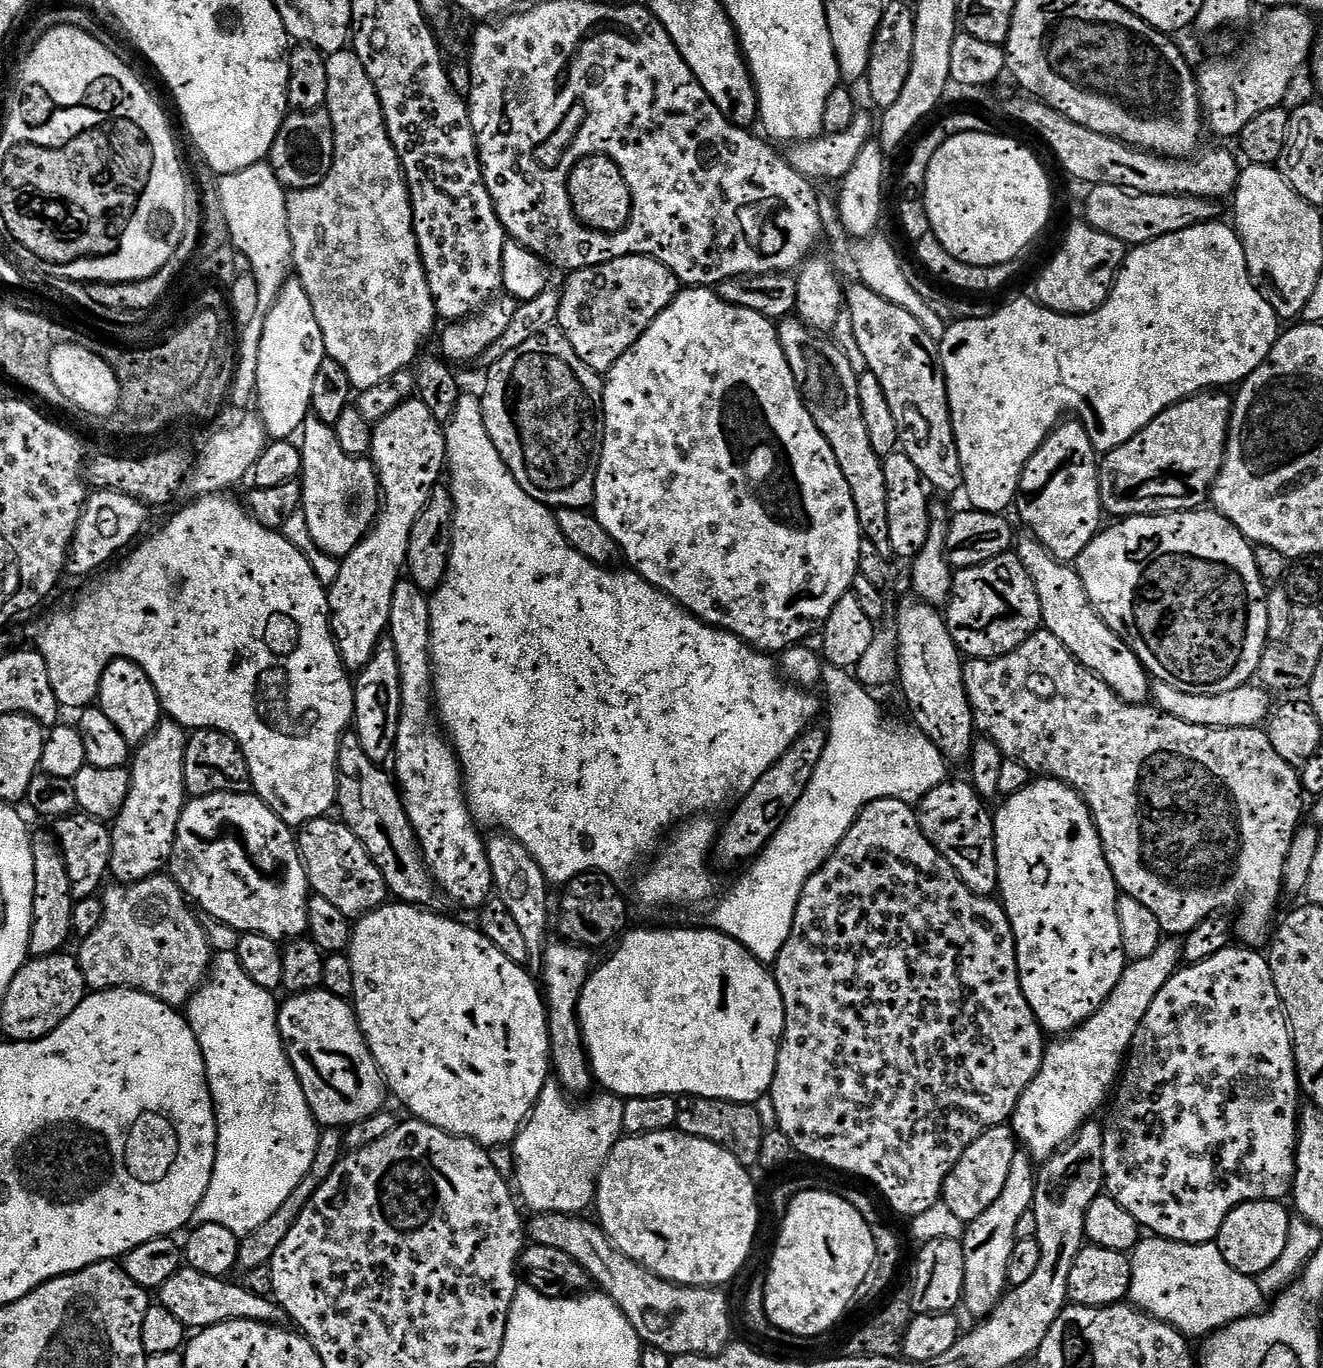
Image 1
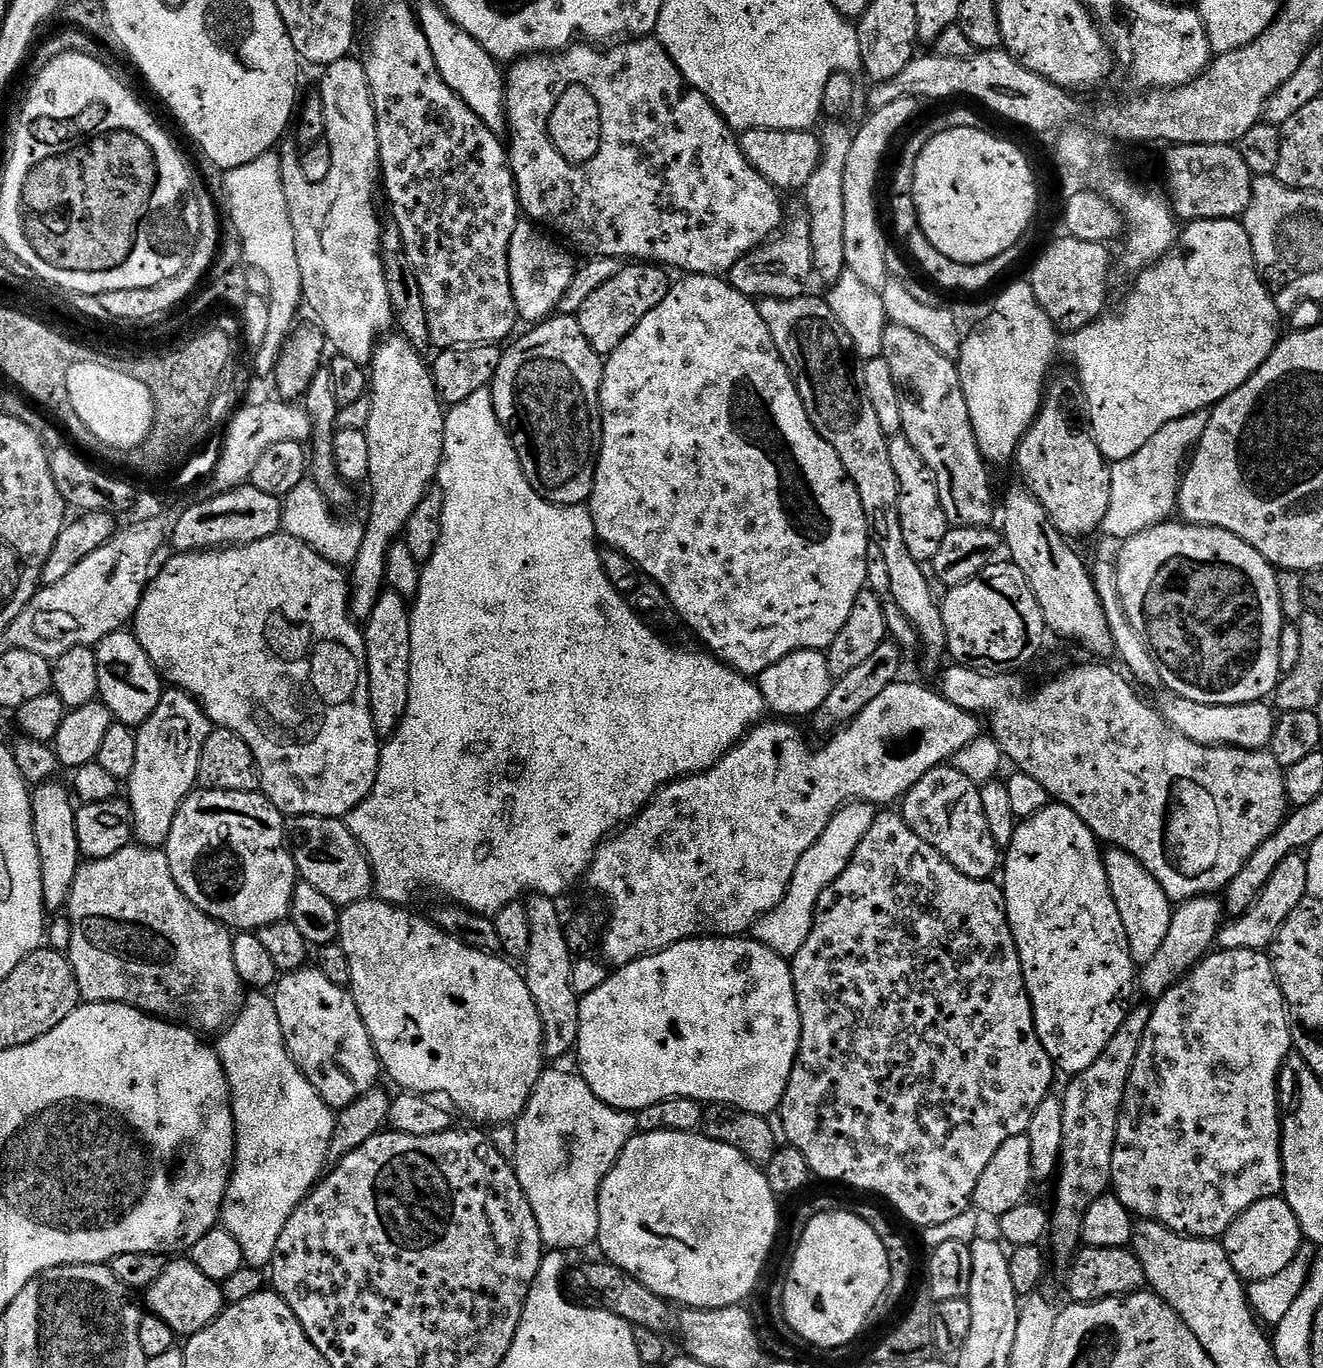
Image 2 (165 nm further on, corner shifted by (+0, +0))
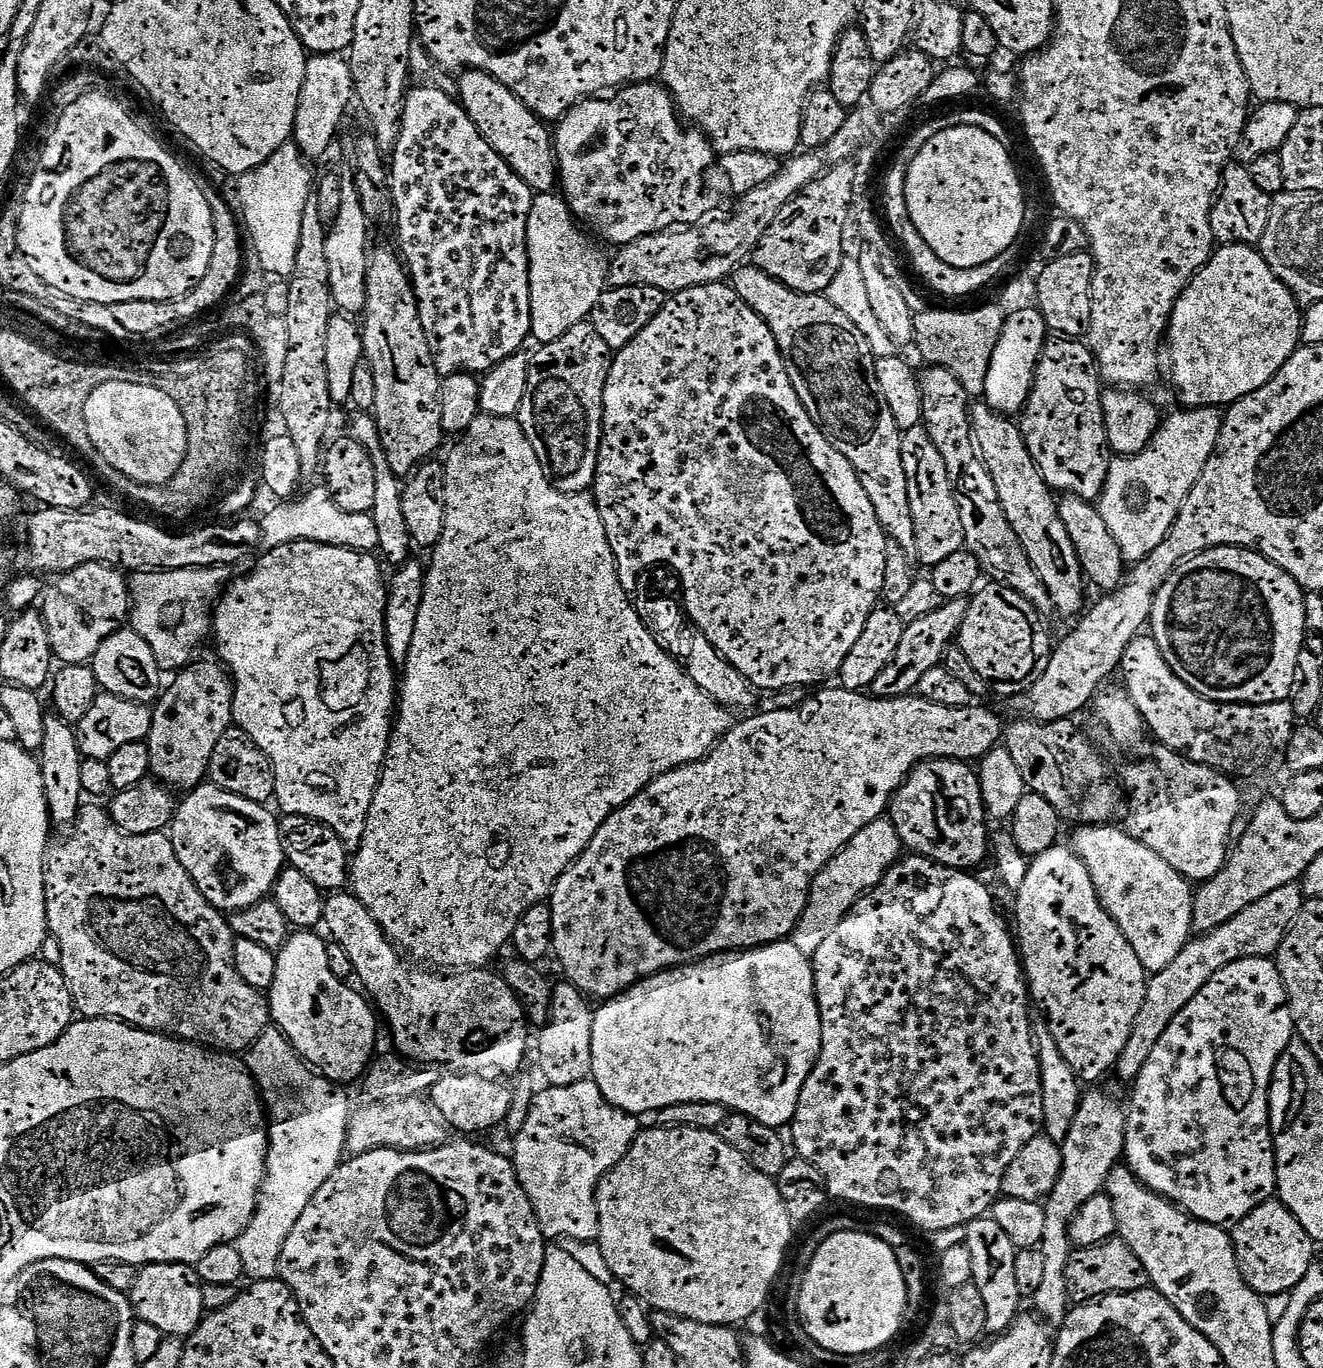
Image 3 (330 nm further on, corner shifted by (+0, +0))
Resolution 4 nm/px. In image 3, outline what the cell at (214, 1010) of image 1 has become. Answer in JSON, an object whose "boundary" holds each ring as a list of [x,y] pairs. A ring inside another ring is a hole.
{"boundary":[[[275,1026],[265,1028],[264,1033],[248,1049],[246,1067],[262,1093],[262,1100],[271,1120],[271,1123],[267,1125],[269,1135],[268,1166],[264,1177],[264,1186],[256,1214],[238,1241],[245,1277],[249,1281],[255,1282],[277,1279],[282,1246],[286,1242],[290,1230],[294,1230],[294,1222],[298,1222],[298,1218],[302,1218],[302,1210],[306,1210],[310,1198],[314,1198],[314,1194],[318,1194],[318,1190],[322,1190],[324,1183],[336,1173],[337,1168],[345,1159],[350,1107],[348,1108],[347,1098],[342,1093],[336,1092],[337,1085],[317,1074],[309,1065],[305,1064],[299,1054],[292,1049],[290,1041]]]}

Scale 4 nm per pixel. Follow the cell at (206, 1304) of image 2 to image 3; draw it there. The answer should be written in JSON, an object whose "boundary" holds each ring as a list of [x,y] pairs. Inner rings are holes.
{"boundary":[[[145,1264],[137,1271],[130,1289],[132,1311],[137,1321],[150,1322],[165,1336],[187,1338],[206,1315],[203,1291],[195,1271],[187,1264]]]}

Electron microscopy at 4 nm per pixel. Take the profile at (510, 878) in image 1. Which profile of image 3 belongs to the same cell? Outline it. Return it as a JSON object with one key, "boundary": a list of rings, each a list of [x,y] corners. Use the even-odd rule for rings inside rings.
{"boundary":[[[560,982],[552,988],[548,1023],[543,1025],[540,1036],[540,1072],[544,1075],[544,1084],[553,1088],[562,1086],[574,1086],[578,1082],[589,1079],[592,1074],[592,1013],[593,1005],[588,1005],[583,992],[577,990],[574,985]]]}

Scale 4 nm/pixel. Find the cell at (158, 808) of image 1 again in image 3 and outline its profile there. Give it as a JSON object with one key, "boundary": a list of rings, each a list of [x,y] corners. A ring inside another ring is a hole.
{"boundary":[[[204,660],[201,664],[193,662],[175,673],[173,680],[176,681],[163,689],[152,708],[152,725],[146,741],[150,772],[165,785],[195,789],[207,777],[208,763],[214,754],[214,746],[218,746],[218,738],[233,727],[232,678],[223,663],[213,660]]]}

